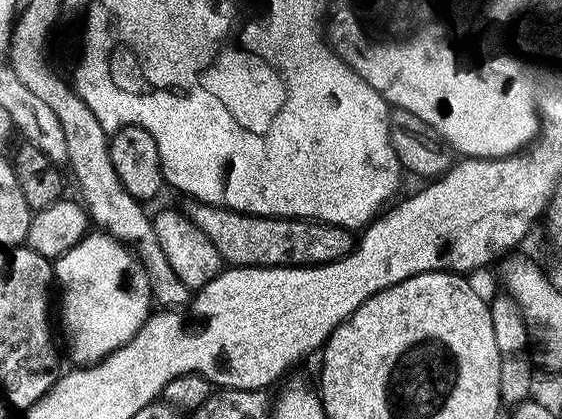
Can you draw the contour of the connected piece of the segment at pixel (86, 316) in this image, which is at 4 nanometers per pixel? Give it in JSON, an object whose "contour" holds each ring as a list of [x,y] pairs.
{"contour":[[[99,229],[93,230],[91,233],[85,235],[84,238],[78,240],[69,251],[65,251],[59,259],[55,260],[54,283],[58,288],[58,303],[60,299],[60,323],[58,319],[58,327],[59,330],[60,327],[64,330],[64,335],[68,338],[68,351],[72,354],[73,364],[76,365],[99,363],[100,360],[105,359],[110,352],[118,350],[122,345],[126,345],[136,336],[138,329],[143,323],[148,320],[148,316],[154,307],[150,281],[146,277],[146,269],[140,264],[140,259],[136,256],[135,251],[133,251],[127,243],[120,243],[112,235],[105,234]]]}

